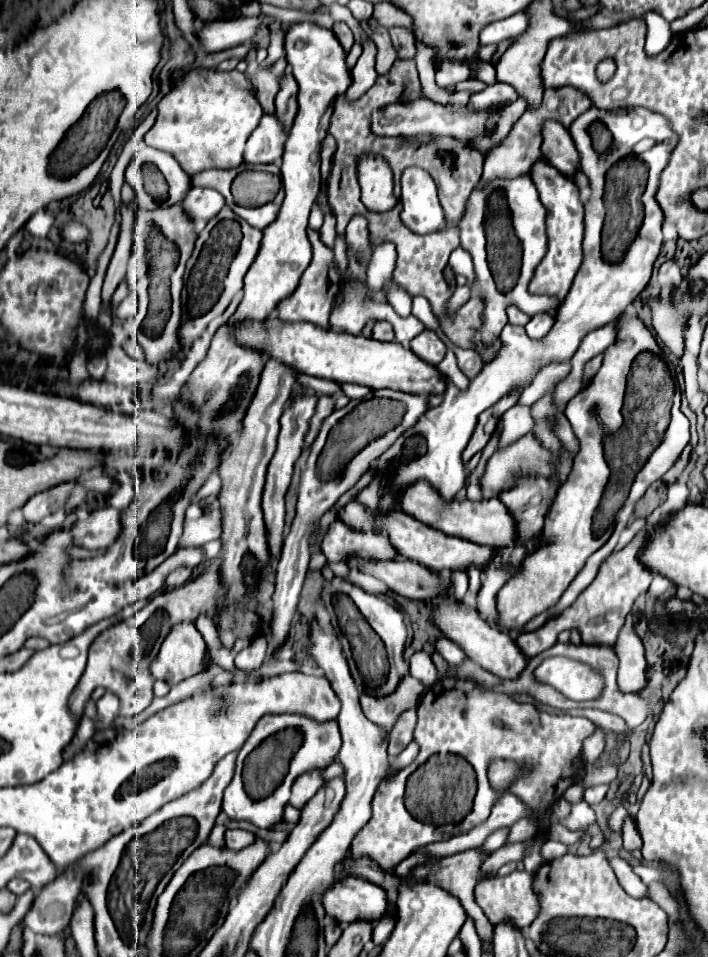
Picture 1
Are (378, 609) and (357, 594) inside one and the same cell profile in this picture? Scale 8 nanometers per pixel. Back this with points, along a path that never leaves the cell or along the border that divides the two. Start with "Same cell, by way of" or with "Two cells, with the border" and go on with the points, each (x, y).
Same cell, by way of (368, 601)

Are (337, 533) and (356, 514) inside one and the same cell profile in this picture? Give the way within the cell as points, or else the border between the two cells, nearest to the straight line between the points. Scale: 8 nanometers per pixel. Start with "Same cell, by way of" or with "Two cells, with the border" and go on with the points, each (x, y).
Two cells, with the border (337, 519), (340, 522), (344, 522), (353, 531), (384, 535), (388, 538), (389, 543), (398, 556)

